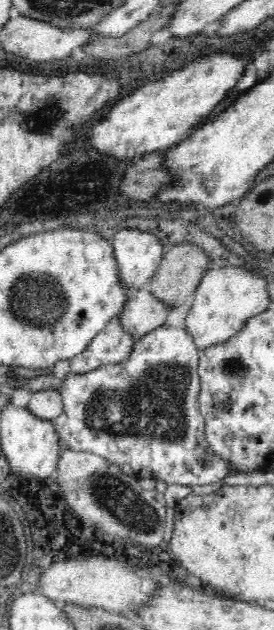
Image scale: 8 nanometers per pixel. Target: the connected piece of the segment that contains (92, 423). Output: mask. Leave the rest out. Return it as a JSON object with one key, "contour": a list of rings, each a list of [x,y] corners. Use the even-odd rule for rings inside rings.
{"contour":[[[163,325],[156,328],[146,335],[143,335],[134,346],[134,351],[125,363],[116,365],[103,365],[99,368],[89,370],[89,372],[70,372],[63,380],[60,393],[64,404],[63,414],[57,416],[54,420],[54,425],[61,440],[64,440],[70,449],[81,452],[92,452],[93,454],[103,458],[107,463],[117,465],[129,464],[133,469],[134,476],[138,478],[146,477],[153,478],[156,481],[163,481],[169,484],[182,484],[183,486],[205,486],[223,481],[226,477],[233,474],[231,469],[227,467],[227,463],[219,460],[213,451],[208,448],[208,442],[204,437],[204,420],[201,414],[198,396],[200,388],[200,376],[198,373],[198,362],[203,352],[203,348],[199,348],[195,344],[194,337],[184,325],[177,328],[170,325]]]}

